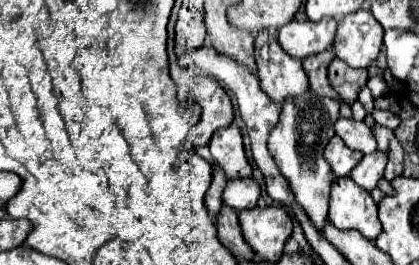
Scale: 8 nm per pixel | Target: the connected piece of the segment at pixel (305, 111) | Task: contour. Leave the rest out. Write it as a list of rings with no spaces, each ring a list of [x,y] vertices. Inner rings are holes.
[[[304,93],[296,99],[286,99],[282,103],[282,113],[272,129],[270,145],[272,155],[282,171],[288,177],[290,187],[296,195],[296,201],[306,209],[312,223],[322,231],[324,221],[328,217],[328,197],[330,197],[330,183],[332,173],[324,159],[324,145],[334,135],[334,123],[340,117],[340,103],[330,97],[318,97],[316,93]]]

